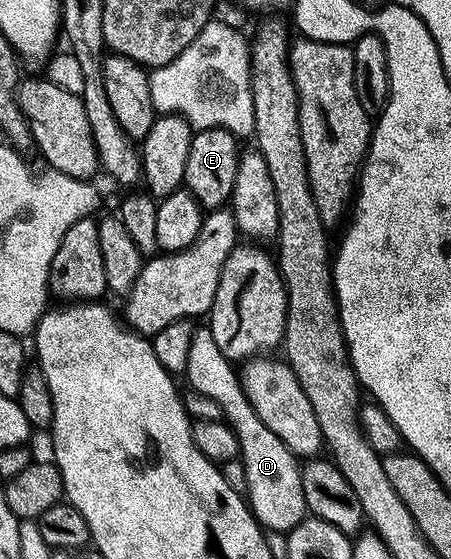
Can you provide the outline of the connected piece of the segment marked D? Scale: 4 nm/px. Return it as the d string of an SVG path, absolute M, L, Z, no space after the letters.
M196 327L193 343L189 346L189 362L185 379L188 380L190 391L205 394L205 398L213 398L217 406L221 406L223 419L237 434L239 443L239 460L245 470L245 499L255 515L256 520L271 534L290 534L301 521L308 519L309 513L305 502L305 490L301 487L303 469L300 461L265 426L265 422L253 410L249 398L243 389L243 382L236 365L225 354L214 340L210 327Z

